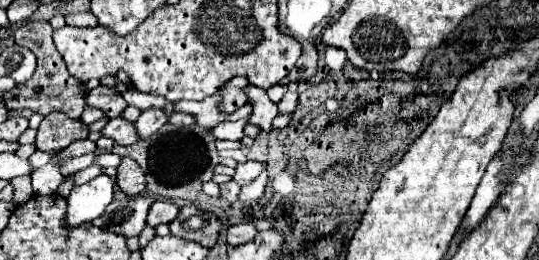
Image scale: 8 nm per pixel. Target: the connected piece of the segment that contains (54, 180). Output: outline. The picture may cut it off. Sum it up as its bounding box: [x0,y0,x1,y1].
[31,159,67,195]

